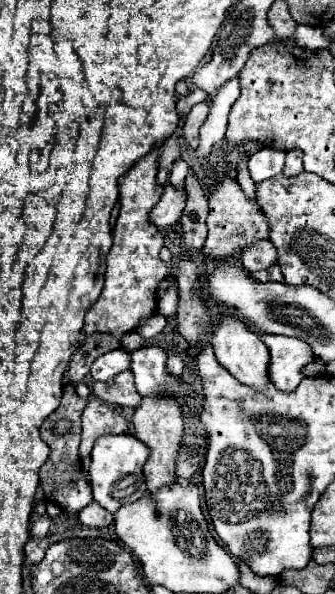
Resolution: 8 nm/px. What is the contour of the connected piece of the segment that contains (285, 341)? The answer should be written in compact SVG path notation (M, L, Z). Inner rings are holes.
M263 334L261 340L269 348L269 378L277 390L295 390L303 380L303 368L313 362L311 348L297 338L289 336L269 336Z

